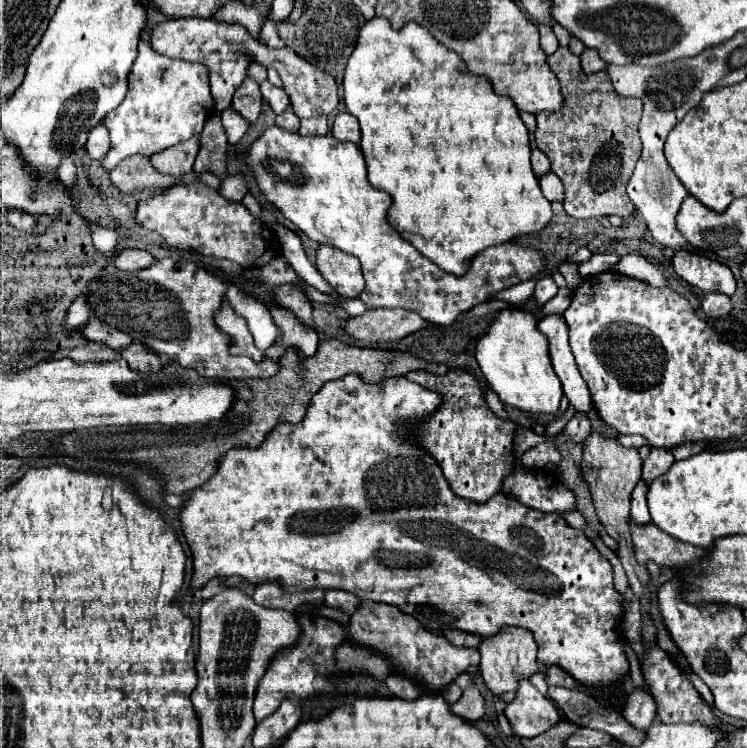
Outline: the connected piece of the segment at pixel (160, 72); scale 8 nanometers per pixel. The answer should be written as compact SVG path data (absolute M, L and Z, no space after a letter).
M141 42L139 56L129 72L129 92L119 108L109 112L103 120L111 136L111 148L101 164L109 172L127 156L151 156L161 148L175 146L191 136L199 138L213 112L215 102L209 90L207 66L167 58L155 52L149 44Z

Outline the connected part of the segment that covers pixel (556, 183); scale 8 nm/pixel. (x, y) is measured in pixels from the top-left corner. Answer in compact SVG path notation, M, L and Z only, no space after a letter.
M549 170L547 174L543 174L541 178L539 178L539 184L541 184L541 192L543 192L543 196L549 200L549 202L555 202L555 200L563 200L563 184L561 184L561 180Z

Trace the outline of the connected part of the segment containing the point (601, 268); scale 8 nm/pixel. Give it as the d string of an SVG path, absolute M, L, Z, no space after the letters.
M593 254L592 257L579 265L582 277L596 276L601 272L610 271L620 260L621 256L612 254Z

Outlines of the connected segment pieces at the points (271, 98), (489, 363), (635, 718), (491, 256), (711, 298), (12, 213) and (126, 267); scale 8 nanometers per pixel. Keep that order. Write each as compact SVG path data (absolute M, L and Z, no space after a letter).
M267 80L260 84L260 91L276 115L281 115L290 105L289 97L283 88L273 86Z
M517 308L501 310L479 340L475 358L489 386L497 392L503 404L525 412L555 414L559 410L563 388L547 352L547 338L539 332L537 322L539 320L531 312Z
M633 688L627 696L627 702L621 710L623 718L637 730L647 730L655 718L657 706L651 694L647 694L645 690L637 690Z
M271 126L243 154L239 154L239 160L251 168L255 182L263 196L269 200L269 204L273 204L307 238L319 244L335 246L359 258L365 279L365 288L359 298L367 304L367 308L405 308L417 312L427 322L449 326L459 314L471 310L481 302L487 302L491 294L509 288L515 282L533 278L543 268L543 256L539 250L527 250L517 246L515 242L507 242L477 254L471 268L461 278L439 270L433 262L423 258L409 242L399 238L399 234L387 224L391 196L369 184L365 160L357 144L339 142L333 136L299 136L283 130L281 126Z
M707 294L701 300L701 308L709 318L725 318L731 310L731 300L725 294Z
M5 208L3 212L5 212L7 220L9 220L15 228L19 228L19 230L31 230L31 228L35 226L35 222L37 222L33 214L27 214L27 212L17 210L17 208Z
M121 250L115 258L113 258L113 266L117 270L123 270L123 272L139 272L141 268L147 268L149 264L153 264L155 258L145 252L145 250Z

